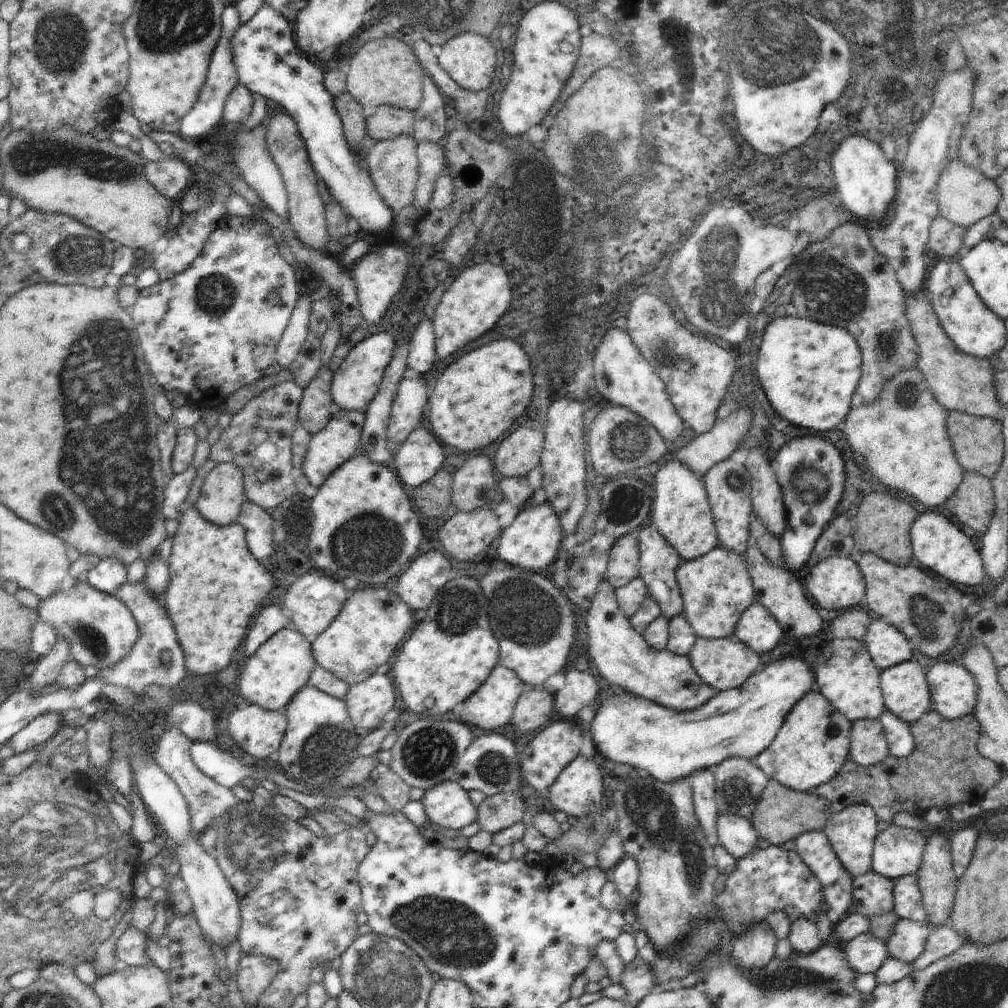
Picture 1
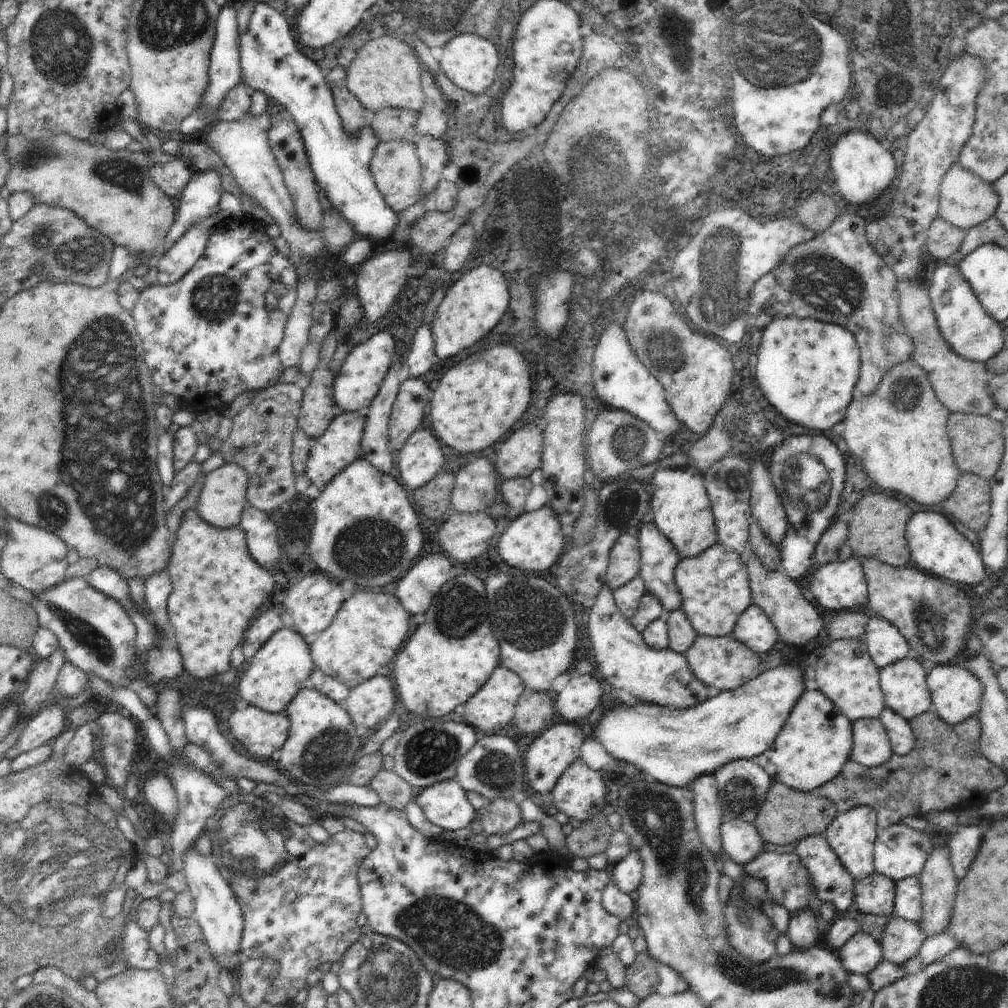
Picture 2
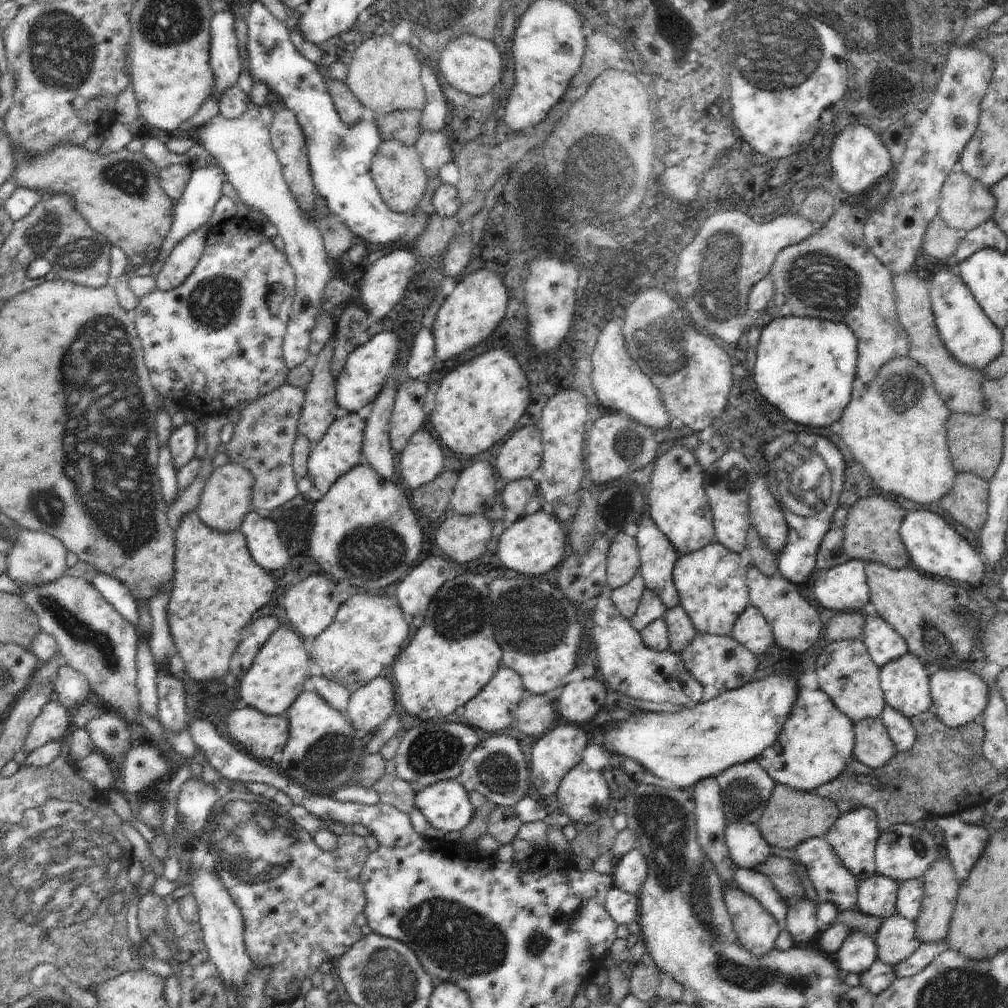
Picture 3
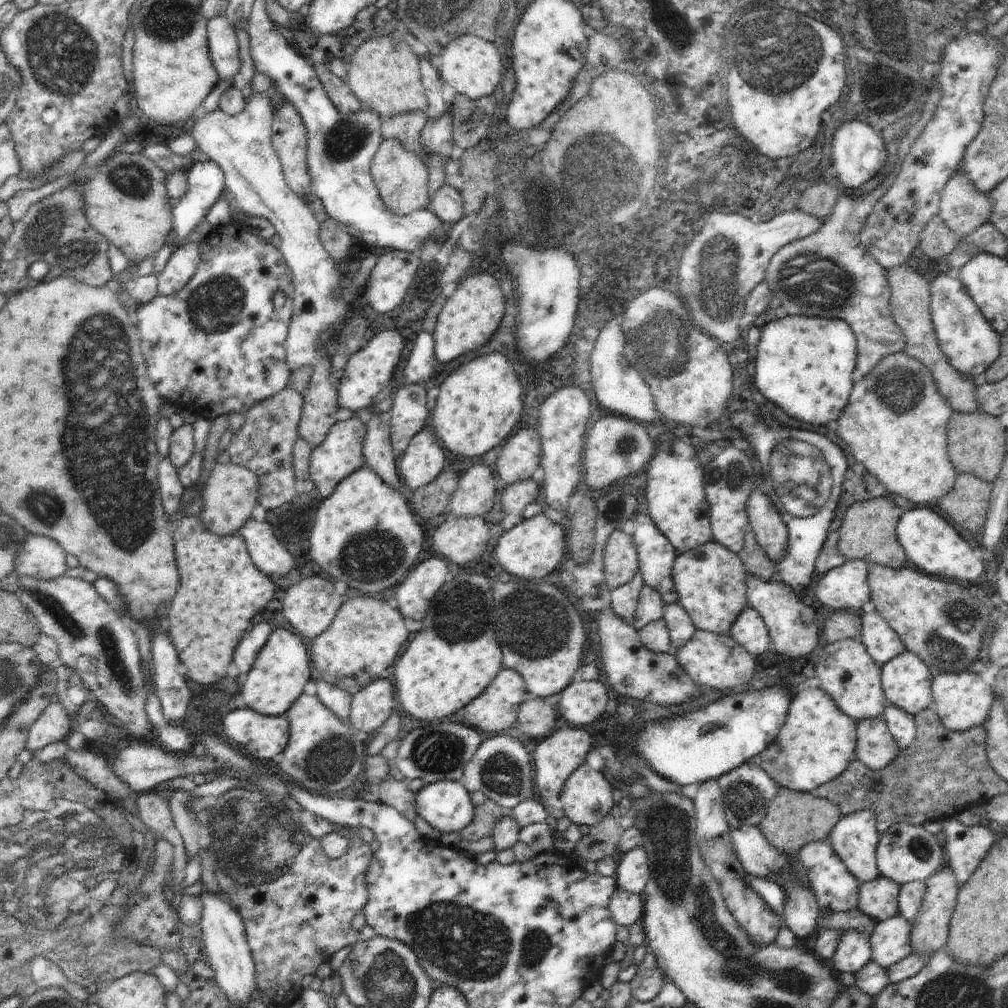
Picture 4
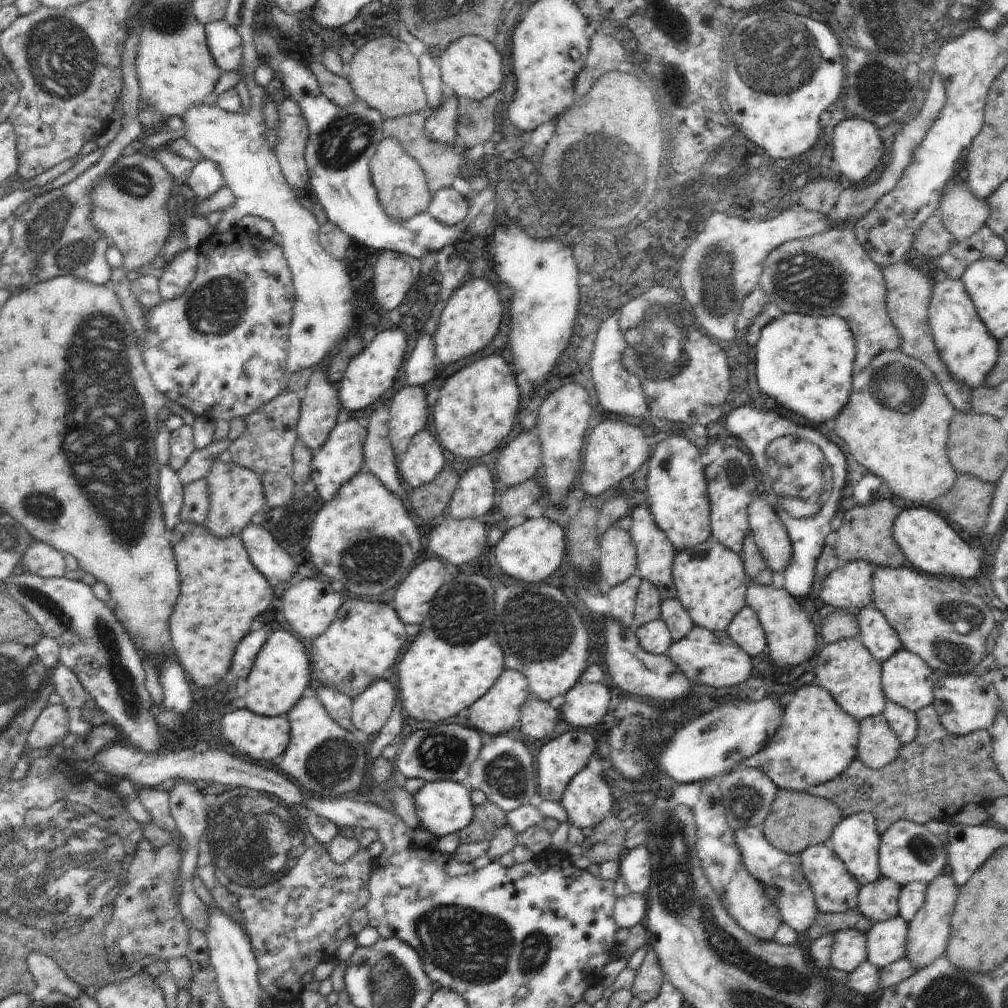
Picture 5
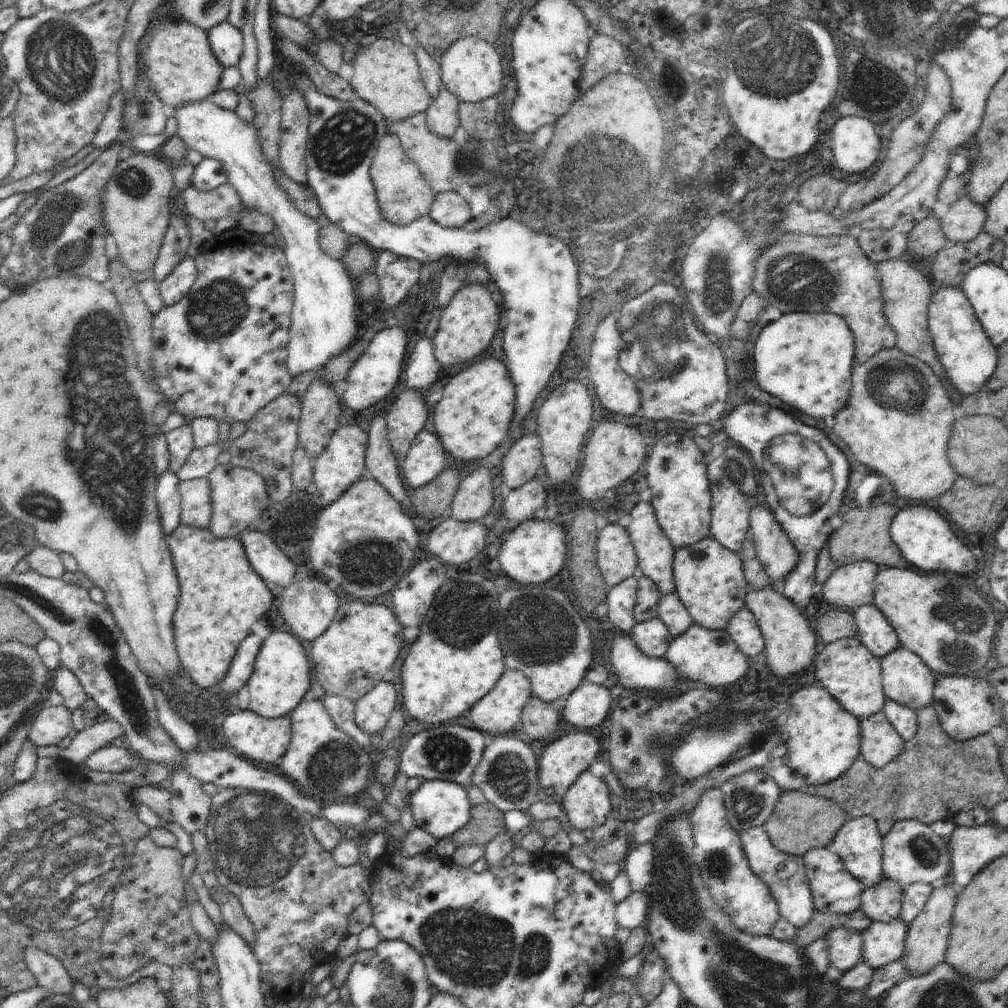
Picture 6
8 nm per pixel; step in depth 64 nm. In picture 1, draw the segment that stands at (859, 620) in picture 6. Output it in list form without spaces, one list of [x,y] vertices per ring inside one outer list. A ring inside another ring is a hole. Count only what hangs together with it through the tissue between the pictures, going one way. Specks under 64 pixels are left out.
[[[883,618],[873,619],[861,641],[866,644],[871,659],[881,671],[913,658],[915,645]]]

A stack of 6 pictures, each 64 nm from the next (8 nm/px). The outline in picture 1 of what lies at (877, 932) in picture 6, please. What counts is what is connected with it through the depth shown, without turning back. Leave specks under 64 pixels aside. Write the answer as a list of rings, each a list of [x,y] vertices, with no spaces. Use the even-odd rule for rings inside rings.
[[[900,919],[885,941],[888,956],[903,963],[911,963],[922,954],[931,931],[926,923]]]

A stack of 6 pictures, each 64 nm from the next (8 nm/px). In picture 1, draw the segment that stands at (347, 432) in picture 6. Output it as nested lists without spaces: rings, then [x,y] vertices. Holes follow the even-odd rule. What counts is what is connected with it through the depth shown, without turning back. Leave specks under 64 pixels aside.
[[[341,409],[330,417],[326,426],[321,431],[318,431],[318,434],[311,435],[301,471],[308,478],[309,484],[314,484],[314,486],[320,488],[324,484],[324,481],[339,466],[342,466],[342,463],[358,454],[364,423],[364,413]]]

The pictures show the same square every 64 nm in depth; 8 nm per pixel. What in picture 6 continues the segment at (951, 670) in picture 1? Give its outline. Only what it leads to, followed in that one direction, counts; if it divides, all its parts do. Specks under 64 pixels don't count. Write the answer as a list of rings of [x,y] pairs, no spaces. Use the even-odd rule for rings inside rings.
[[[946,675],[937,680],[931,705],[936,709],[942,730],[957,741],[969,741],[978,735],[989,733],[1004,720],[1003,702],[999,694],[987,679],[976,676]]]

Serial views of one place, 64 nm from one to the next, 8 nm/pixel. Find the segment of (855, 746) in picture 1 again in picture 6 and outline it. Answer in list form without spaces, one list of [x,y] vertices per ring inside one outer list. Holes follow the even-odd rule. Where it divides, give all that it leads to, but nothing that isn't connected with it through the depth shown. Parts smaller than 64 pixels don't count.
[[[883,711],[860,720],[860,757],[876,768],[894,760],[905,747],[905,740],[894,730]]]

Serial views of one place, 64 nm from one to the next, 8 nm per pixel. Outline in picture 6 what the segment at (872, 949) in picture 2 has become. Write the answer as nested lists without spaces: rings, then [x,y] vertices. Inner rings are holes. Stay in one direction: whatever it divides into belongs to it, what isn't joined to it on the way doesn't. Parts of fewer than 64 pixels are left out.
[[[842,927],[832,929],[824,938],[827,941],[830,966],[845,973],[862,961],[863,933]]]

